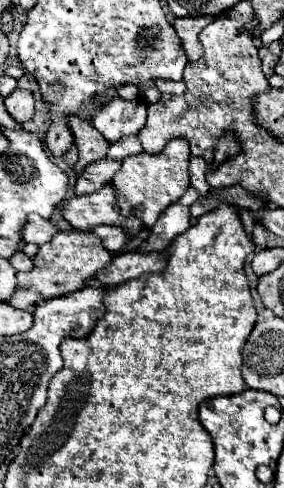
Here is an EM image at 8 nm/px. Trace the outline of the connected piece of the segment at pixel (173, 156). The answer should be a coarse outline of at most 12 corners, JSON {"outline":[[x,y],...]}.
{"outline":[[188,140],[122,160],[120,212],[148,228],[190,186]]}

